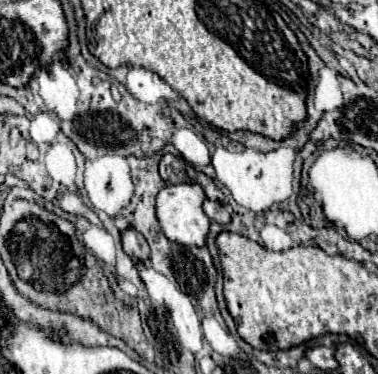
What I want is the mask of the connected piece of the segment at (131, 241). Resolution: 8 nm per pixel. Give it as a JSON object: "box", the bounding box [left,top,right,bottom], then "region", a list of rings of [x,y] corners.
{"box":[122,229,150,263],"region":[[[128,229],[122,231],[122,245],[126,255],[134,261],[134,263],[142,263],[150,257],[150,247],[146,243],[146,239],[142,237],[142,233],[138,233],[136,229]]]}

